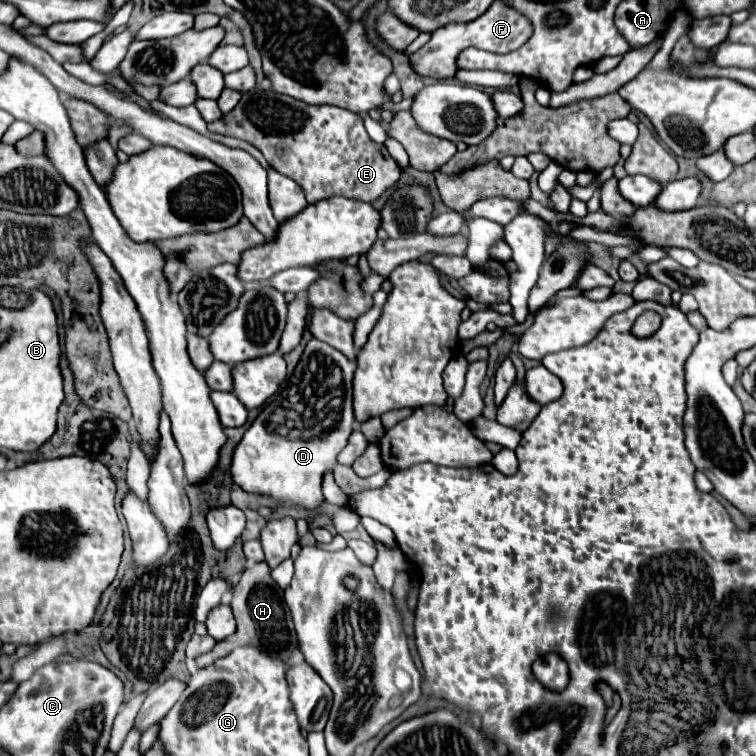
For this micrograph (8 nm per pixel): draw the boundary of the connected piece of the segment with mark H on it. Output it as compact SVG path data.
M257 562L249 568L245 568L239 584L233 588L231 608L233 608L233 614L237 620L237 632L225 640L217 642L209 654L201 654L197 658L199 666L209 666L217 658L227 656L231 650L235 650L237 646L245 646L245 644L251 644L251 646L257 646L263 650L275 650L279 658L289 660L291 652L297 648L297 634L293 628L291 612L289 612L287 604L283 602L283 590L279 590L279 586L275 586L275 582L271 578L271 568L267 566L267 562Z

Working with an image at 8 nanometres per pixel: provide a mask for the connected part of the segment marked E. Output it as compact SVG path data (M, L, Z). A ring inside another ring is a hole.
M259 86L245 92L235 110L209 122L207 128L253 144L277 172L303 188L309 204L331 196L373 202L401 176L387 148L369 138L359 114L335 106L307 106L307 102Z

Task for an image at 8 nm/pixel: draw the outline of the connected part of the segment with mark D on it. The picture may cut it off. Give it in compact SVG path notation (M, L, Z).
M311 338L297 362L293 374L285 380L281 392L273 398L271 404L255 418L251 428L243 434L239 446L235 448L231 474L235 484L247 492L259 492L273 496L279 504L301 504L307 510L315 510L323 502L321 480L327 470L333 470L337 464L337 454L345 448L347 438L353 430L353 396L351 380L355 374L355 362L349 362L343 354L317 338Z

